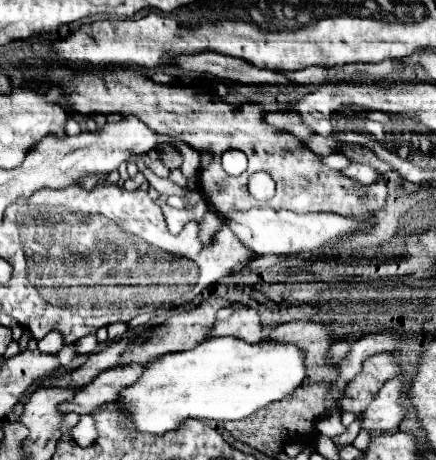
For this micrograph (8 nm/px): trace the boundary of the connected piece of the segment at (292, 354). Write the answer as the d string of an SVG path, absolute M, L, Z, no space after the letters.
M210 337L206 343L190 351L168 353L160 361L154 361L148 371L144 371L142 379L128 387L120 395L120 411L132 415L132 427L138 427L144 433L162 435L182 419L212 419L212 421L230 421L230 419L246 419L248 415L260 411L262 407L280 401L292 395L298 387L302 387L306 379L306 353L294 343L278 343L262 339L258 343L246 343L236 337Z

